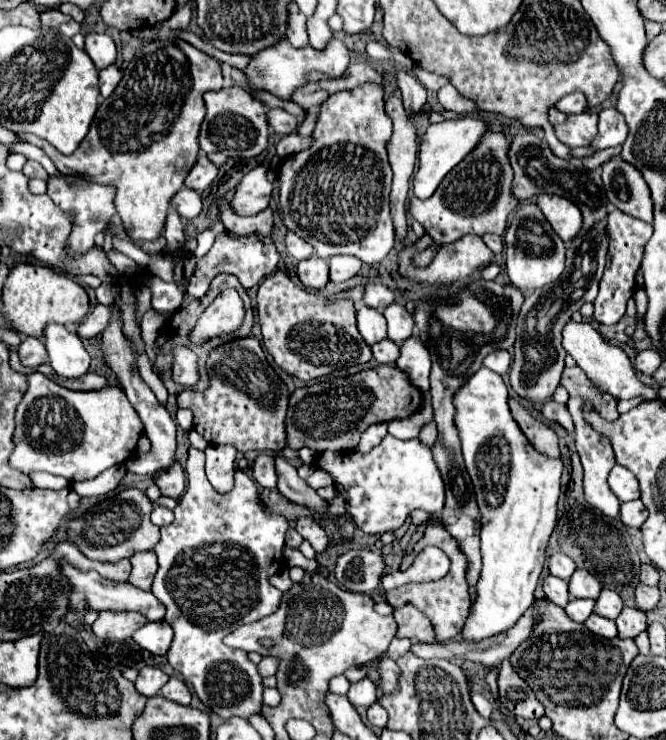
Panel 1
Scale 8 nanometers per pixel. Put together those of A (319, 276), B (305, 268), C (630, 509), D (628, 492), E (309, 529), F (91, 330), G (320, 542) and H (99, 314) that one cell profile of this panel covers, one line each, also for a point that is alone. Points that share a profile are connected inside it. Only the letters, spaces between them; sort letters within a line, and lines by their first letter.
A B
C
D
E G
F H

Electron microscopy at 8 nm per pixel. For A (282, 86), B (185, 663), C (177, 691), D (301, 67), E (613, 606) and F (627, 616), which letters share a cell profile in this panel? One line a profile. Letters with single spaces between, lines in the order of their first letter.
A D
B
C
E
F

